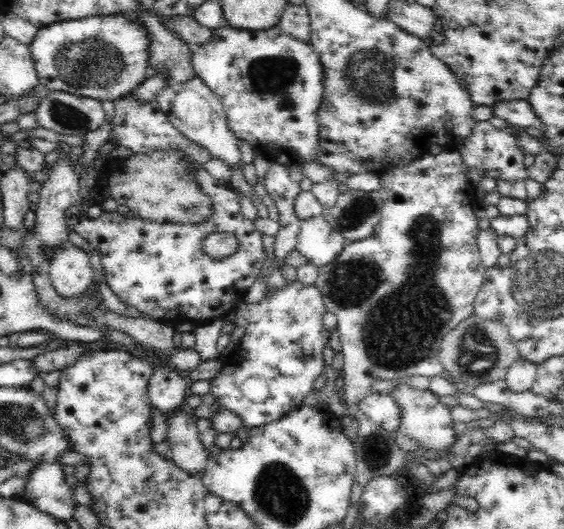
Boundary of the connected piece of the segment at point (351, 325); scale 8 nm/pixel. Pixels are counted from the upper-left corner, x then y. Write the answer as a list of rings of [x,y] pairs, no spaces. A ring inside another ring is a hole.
[[[455,149],[443,150],[437,155],[431,155],[428,152],[422,158],[412,161],[406,164],[406,166],[397,166],[390,171],[384,172],[380,175],[379,190],[377,191],[383,201],[383,205],[381,206],[381,220],[376,226],[374,234],[364,240],[357,240],[351,243],[346,242],[345,248],[336,256],[336,258],[334,258],[334,260],[332,260],[332,262],[318,268],[317,281],[314,285],[318,287],[318,291],[320,291],[320,295],[322,295],[324,308],[327,311],[334,313],[336,319],[338,319],[336,329],[340,335],[339,341],[344,359],[343,368],[340,370],[344,380],[344,383],[342,383],[345,387],[344,395],[347,402],[351,404],[350,413],[355,417],[355,420],[358,423],[358,436],[353,442],[357,461],[357,473],[353,480],[353,491],[351,492],[352,505],[358,503],[360,495],[364,492],[366,485],[376,477],[390,477],[394,472],[409,469],[414,481],[418,481],[420,484],[426,484],[426,486],[430,486],[430,484],[434,482],[435,477],[432,477],[429,468],[416,460],[407,460],[408,457],[411,457],[410,452],[406,452],[399,447],[390,432],[384,430],[381,426],[374,424],[374,422],[359,409],[357,404],[362,398],[374,392],[371,387],[374,380],[394,380],[409,376],[427,376],[428,378],[432,378],[432,376],[436,376],[436,374],[440,375],[445,373],[443,366],[439,361],[442,339],[444,338],[444,335],[452,331],[460,322],[462,322],[462,320],[465,320],[468,316],[473,314],[475,298],[477,297],[478,292],[480,292],[480,287],[483,285],[486,272],[486,267],[484,267],[481,255],[479,254],[477,242],[477,236],[480,232],[480,219],[475,213],[479,209],[480,204],[476,200],[476,186],[472,185],[466,175],[468,172],[469,170],[462,165],[462,155]]]

